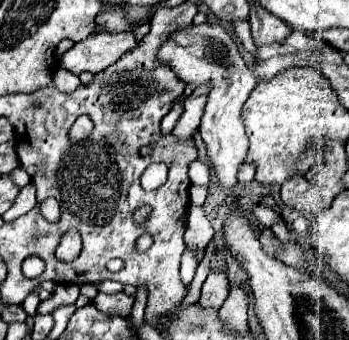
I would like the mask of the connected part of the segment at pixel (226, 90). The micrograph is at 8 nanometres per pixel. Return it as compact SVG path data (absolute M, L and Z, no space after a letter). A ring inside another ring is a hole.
M204 23L204 25L192 25L188 29L174 33L160 47L158 59L162 63L170 65L186 85L198 87L204 83L212 83L212 91L208 93L206 111L204 111L204 117L200 123L200 133L206 143L206 151L212 161L212 167L216 169L220 185L224 189L234 189L234 187L238 187L236 173L238 173L240 165L244 163L246 149L248 149L244 125L240 119L246 97L252 93L252 89L258 83L270 81L274 75L286 71L286 69L316 67L320 63L320 49L298 51L292 55L278 55L268 61L262 61L262 65L258 65L258 69L254 69L254 67L248 67L246 61L240 57L234 39L230 37L230 33L226 33L226 29L222 25Z

